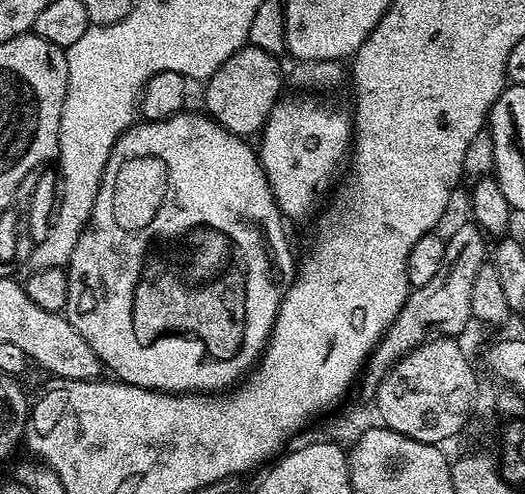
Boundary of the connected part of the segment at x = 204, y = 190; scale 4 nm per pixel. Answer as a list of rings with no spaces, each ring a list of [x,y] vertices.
[[[185,110],[165,120],[137,122],[116,139],[106,162],[94,210],[84,227],[84,233],[78,238],[78,246],[74,246],[74,254],[66,265],[68,321],[75,326],[78,334],[82,334],[82,338],[86,338],[90,350],[98,354],[101,365],[107,371],[109,368],[112,371],[109,373],[115,379],[139,388],[153,388],[155,392],[219,394],[243,380],[268,345],[268,336],[272,333],[280,309],[280,299],[284,297],[284,272],[292,268],[288,240],[284,237],[285,221],[270,190],[264,168],[260,165],[257,149],[253,145],[251,148],[248,145],[251,143],[245,137],[230,134],[230,130],[223,128],[211,116],[199,115],[195,116],[191,110]]]

